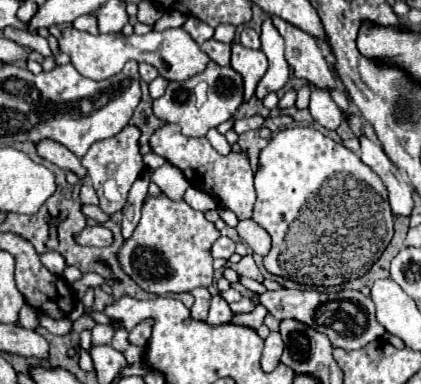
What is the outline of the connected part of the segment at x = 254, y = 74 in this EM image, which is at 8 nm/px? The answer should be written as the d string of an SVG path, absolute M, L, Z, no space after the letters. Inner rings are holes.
M232 43L232 61L230 67L242 75L244 81L244 101L254 97L258 81L264 77L268 69L268 59L262 51L248 49L240 43Z

